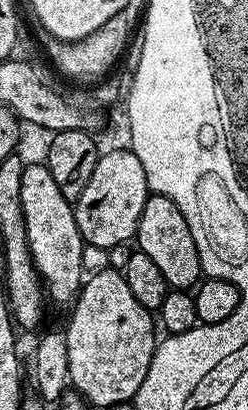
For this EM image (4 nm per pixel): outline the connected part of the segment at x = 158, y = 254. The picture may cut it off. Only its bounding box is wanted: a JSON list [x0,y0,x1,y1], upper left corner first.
[137,194,203,289]

